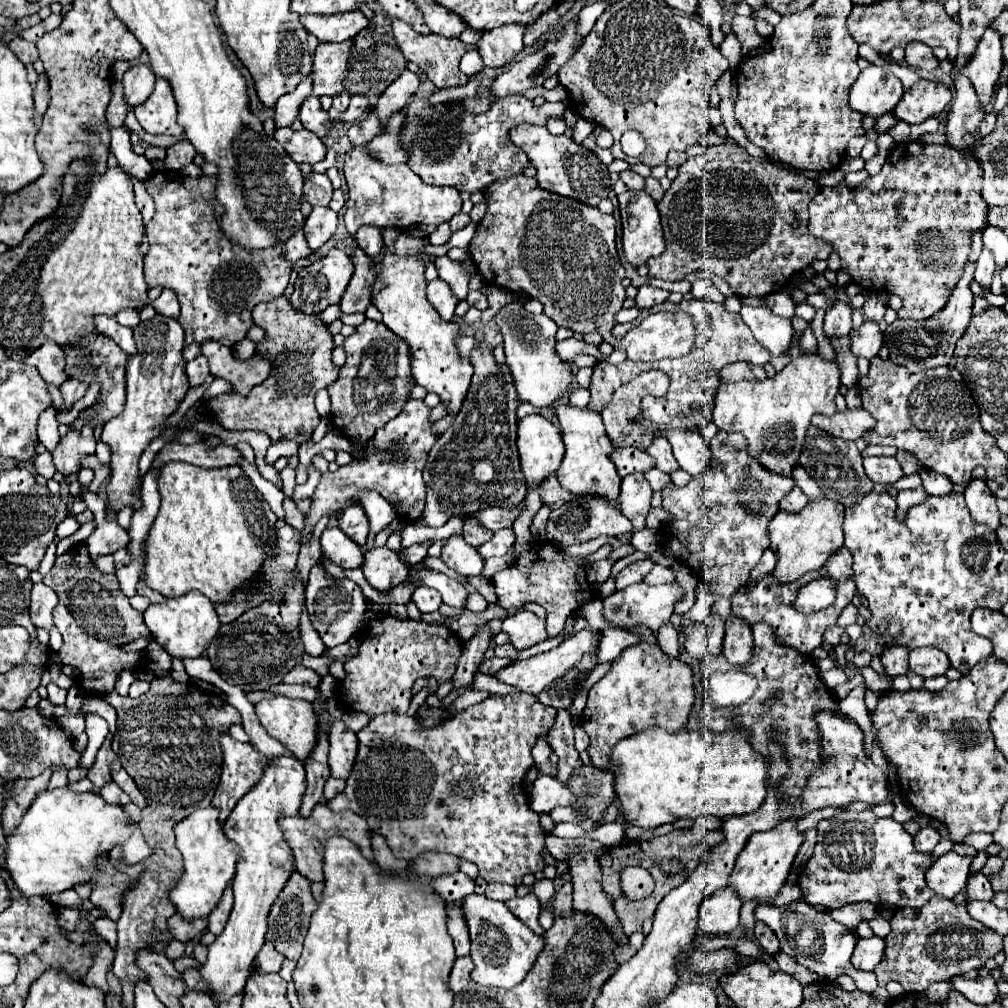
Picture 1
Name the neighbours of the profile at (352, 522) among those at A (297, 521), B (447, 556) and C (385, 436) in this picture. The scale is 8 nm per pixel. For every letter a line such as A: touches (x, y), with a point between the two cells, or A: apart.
A: apart
B: apart
C: touches (352, 505)

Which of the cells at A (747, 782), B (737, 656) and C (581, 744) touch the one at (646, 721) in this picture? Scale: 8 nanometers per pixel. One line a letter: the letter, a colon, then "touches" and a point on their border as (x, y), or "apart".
A: touches (637, 733)
B: apart
C: touches (585, 733)

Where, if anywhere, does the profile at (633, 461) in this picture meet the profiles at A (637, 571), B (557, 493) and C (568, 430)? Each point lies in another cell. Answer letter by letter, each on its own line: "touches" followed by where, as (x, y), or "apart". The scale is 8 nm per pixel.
A: apart
B: apart
C: touches (614, 463)

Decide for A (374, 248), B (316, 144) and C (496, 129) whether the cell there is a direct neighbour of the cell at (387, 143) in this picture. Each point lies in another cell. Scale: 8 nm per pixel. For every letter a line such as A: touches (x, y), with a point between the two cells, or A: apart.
A: apart
B: apart
C: touches (402, 147)

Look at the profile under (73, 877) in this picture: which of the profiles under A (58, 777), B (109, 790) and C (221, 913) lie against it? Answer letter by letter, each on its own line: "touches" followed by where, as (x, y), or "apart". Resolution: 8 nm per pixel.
A: touches (56, 787)
B: touches (109, 803)
C: apart

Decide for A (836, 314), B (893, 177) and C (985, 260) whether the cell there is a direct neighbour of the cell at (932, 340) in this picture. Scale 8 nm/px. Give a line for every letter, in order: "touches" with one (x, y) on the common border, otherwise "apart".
A: apart
B: touches (951, 290)
C: touches (976, 262)

